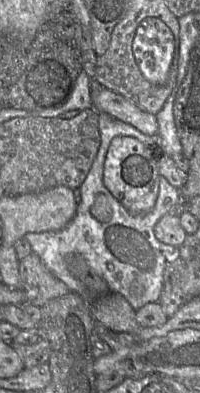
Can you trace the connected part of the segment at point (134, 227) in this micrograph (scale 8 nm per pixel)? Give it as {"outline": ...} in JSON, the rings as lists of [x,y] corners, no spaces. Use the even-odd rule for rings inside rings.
{"outline":[[[98,112],[98,128],[100,146],[86,179],[78,189],[80,201],[74,218],[61,230],[27,233],[24,238],[30,243],[32,252],[40,257],[46,268],[58,280],[65,283],[71,292],[87,300],[85,285],[67,269],[68,255],[79,254],[86,260],[90,269],[106,281],[110,291],[121,294],[136,311],[148,303],[158,302],[165,265],[179,252],[178,248],[166,245],[155,237],[154,226],[164,215],[174,212],[183,197],[180,190],[160,175],[158,197],[153,209],[141,215],[130,214],[103,183],[104,163],[110,142],[114,137],[125,136],[140,141],[150,149],[155,149],[157,144],[154,142],[158,142],[159,137],[145,135],[133,126],[116,120],[104,112]],[[99,195],[104,195],[109,204],[110,219],[106,222],[98,221],[90,212]]]}

